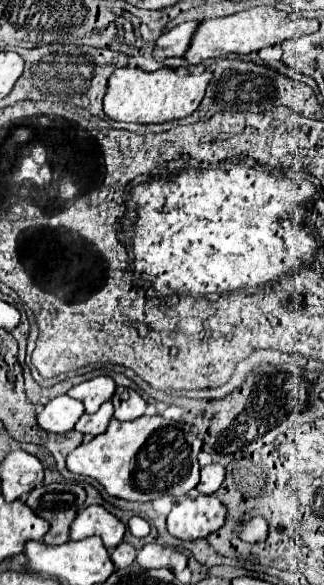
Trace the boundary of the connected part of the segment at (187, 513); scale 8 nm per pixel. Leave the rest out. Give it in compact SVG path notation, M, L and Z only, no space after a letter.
M197 496L177 502L167 516L167 530L179 540L199 540L223 528L227 508L217 496Z

